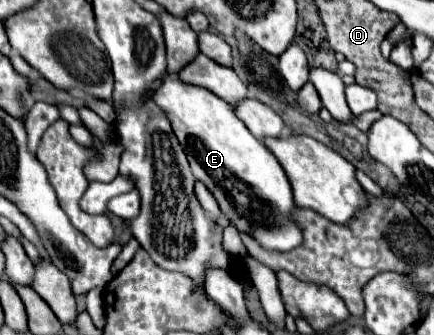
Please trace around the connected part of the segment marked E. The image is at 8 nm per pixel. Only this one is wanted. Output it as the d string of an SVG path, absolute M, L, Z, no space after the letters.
M165 73L161 87L151 97L167 115L173 133L187 153L193 175L215 195L223 215L231 219L237 231L249 233L271 251L299 247L303 237L299 227L289 221L295 203L287 175L275 155L235 117L231 105L207 89L185 85L177 73Z

